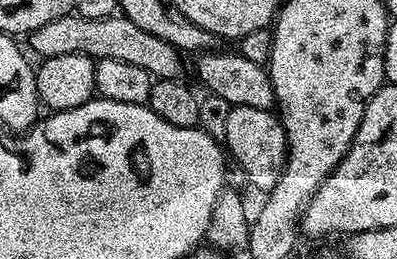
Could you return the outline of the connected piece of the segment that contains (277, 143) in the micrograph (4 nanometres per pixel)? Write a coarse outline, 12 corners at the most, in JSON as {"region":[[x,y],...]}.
{"region":[[234,105],[223,145],[257,189],[285,169],[276,112]]}

